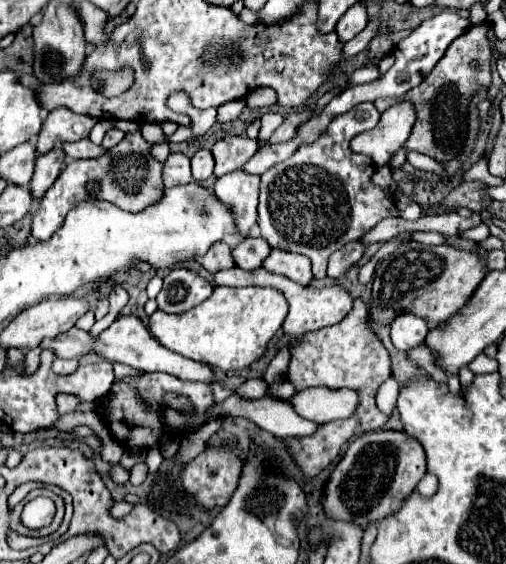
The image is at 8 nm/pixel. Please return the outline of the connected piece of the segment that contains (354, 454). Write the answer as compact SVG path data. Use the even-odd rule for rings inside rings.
M374 431L350 443L344 457L332 469L324 487L322 509L334 521L354 523L366 529L372 521L394 515L426 475L426 455L420 443L404 431Z

